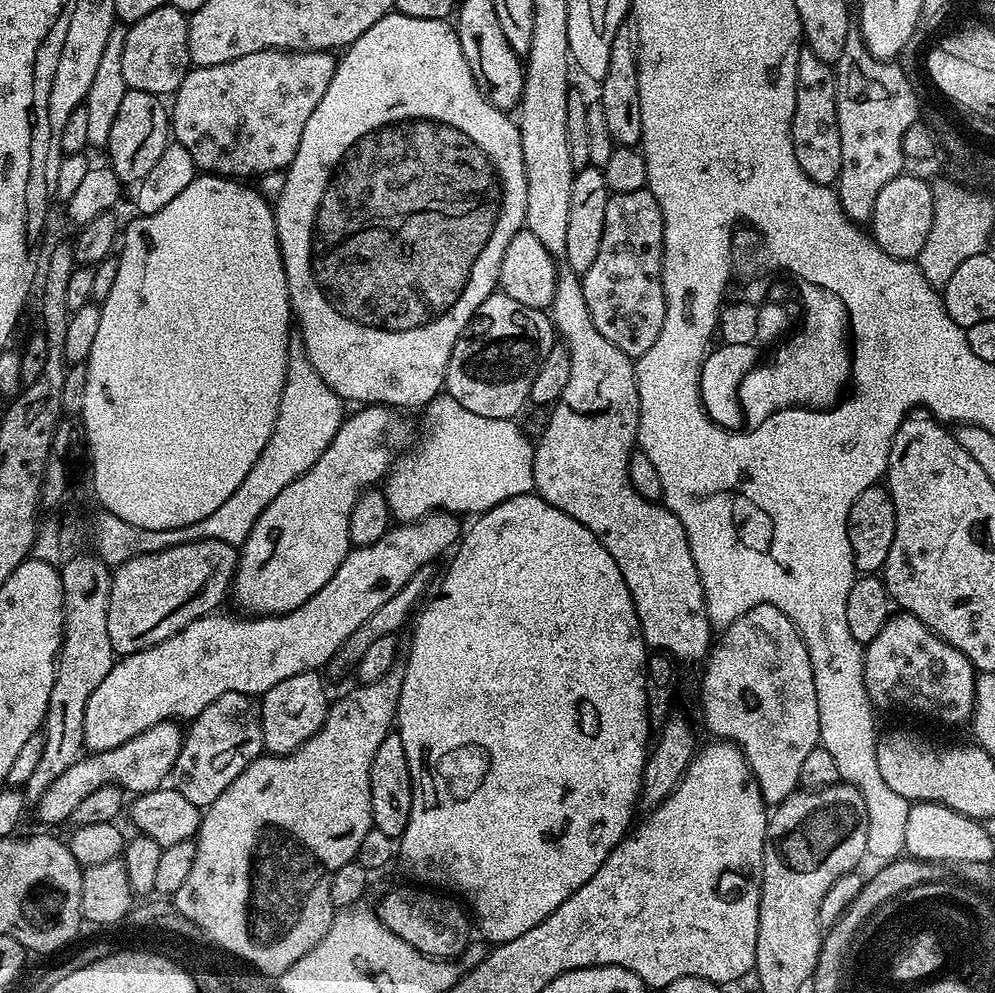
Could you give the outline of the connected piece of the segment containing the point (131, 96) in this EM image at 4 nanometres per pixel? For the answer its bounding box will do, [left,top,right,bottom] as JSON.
[106,88,170,186]

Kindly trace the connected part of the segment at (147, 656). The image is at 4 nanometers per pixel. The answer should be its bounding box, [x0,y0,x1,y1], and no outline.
[84,512,462,753]

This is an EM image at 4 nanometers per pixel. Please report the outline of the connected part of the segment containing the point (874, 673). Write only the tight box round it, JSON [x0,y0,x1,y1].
[864,612,976,725]

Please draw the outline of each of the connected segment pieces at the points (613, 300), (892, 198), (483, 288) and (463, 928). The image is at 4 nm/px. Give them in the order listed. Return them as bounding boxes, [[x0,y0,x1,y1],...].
[[582,188,666,358],[870,175,934,261],[274,10,526,410],[378,887,472,961]]

